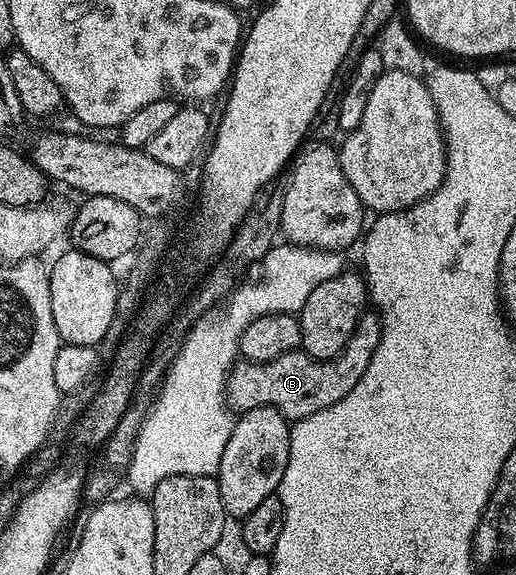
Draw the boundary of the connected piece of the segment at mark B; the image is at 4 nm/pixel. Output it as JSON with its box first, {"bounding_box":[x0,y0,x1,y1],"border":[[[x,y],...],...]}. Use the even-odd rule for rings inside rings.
{"bounding_box":[225,313,382,421],"border":[[[366,313],[358,321],[358,330],[335,359],[314,359],[305,351],[289,351],[267,363],[235,362],[226,379],[225,401],[235,412],[257,407],[274,407],[288,421],[304,421],[328,405],[336,405],[364,377],[372,353],[382,336],[382,320],[377,314]]]}

